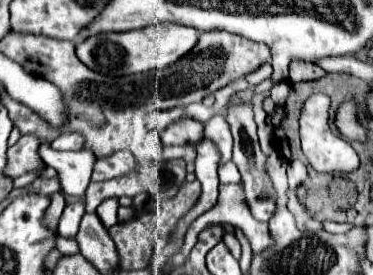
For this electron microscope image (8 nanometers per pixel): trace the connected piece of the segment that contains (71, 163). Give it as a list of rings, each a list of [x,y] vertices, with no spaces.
[[[43,143],[39,147],[39,153],[41,153],[41,159],[45,161],[45,165],[49,165],[57,171],[61,193],[83,199],[85,189],[91,179],[91,169],[96,161],[95,155],[86,149],[58,152],[51,149],[49,143]]]

